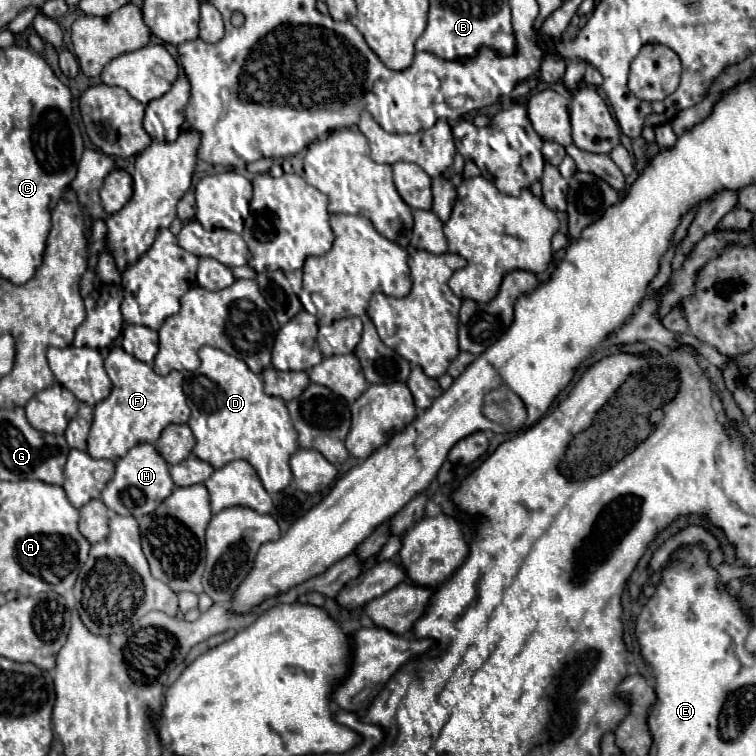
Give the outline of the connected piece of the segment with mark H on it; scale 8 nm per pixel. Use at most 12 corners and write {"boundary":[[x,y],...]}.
{"boundary":[[140,443],[116,461],[102,501],[118,515],[152,513],[172,491],[168,463]]}

